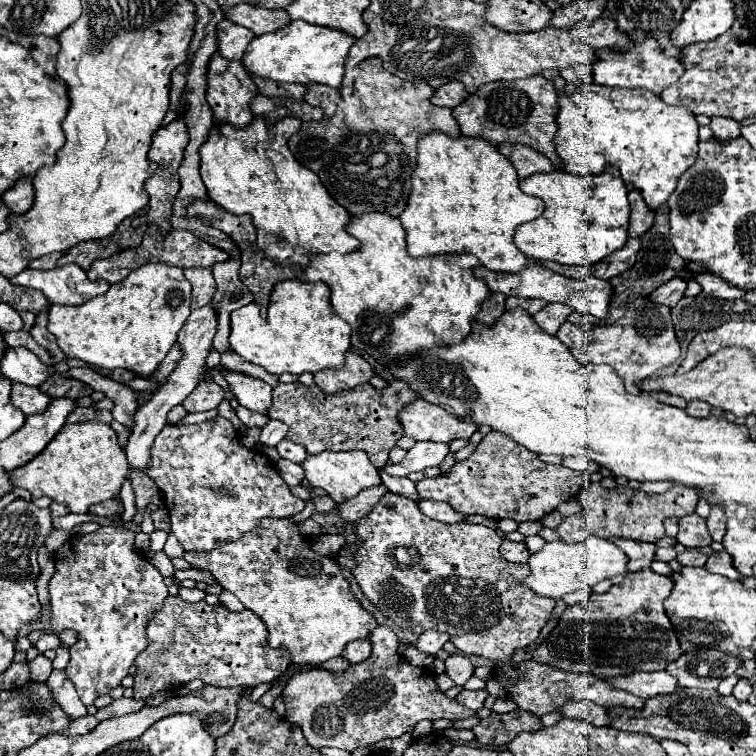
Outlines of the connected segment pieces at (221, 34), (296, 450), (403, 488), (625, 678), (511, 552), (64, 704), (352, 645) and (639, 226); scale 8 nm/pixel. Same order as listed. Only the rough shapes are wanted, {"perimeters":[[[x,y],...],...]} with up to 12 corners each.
{"perimeters":[[[228,19],[218,23],[218,53],[242,59],[252,33]],[[284,439],[276,449],[282,459],[298,463],[308,457],[302,445]],[[380,471],[388,491],[422,501],[408,477],[392,477]],[[666,671],[604,679],[636,697],[678,691]],[[502,541],[500,555],[512,563],[526,563],[524,543]],[[52,671],[46,685],[70,719],[86,715],[64,671]],[[370,639],[350,641],[342,657],[362,663],[372,653]],[[638,189],[628,193],[630,237],[640,237],[650,229],[654,211],[650,211]]]}

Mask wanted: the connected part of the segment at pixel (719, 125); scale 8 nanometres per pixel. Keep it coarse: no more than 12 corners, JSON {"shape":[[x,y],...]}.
{"shape":[[712,117],[710,129],[718,139],[738,139],[742,125]]}

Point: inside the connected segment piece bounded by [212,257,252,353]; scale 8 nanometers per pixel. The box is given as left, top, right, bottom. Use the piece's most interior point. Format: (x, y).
(232, 294)

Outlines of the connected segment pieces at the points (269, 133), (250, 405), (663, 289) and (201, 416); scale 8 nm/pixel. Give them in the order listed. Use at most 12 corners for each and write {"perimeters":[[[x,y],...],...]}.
{"perimeters":[[[298,119],[212,125],[210,199],[274,263],[352,253],[348,211],[300,165]],[[234,371],[224,379],[242,407],[270,409],[272,387]],[[674,277],[654,289],[654,303],[674,307],[684,295],[686,281]],[[218,411],[190,413],[180,423],[204,423],[218,417]]]}

